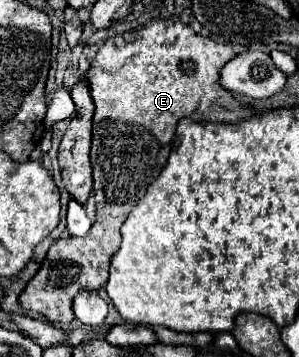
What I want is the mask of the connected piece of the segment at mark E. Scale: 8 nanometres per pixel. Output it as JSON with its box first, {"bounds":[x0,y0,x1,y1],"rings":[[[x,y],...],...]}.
{"bounds":[20,20,260,324],"rings":[[[156,20],[142,30],[124,32],[120,36],[108,38],[98,50],[92,68],[86,78],[92,88],[94,98],[94,128],[92,128],[92,170],[94,170],[94,200],[96,200],[96,222],[86,236],[70,236],[56,240],[38,270],[38,274],[28,282],[24,294],[20,296],[20,306],[30,312],[44,314],[50,322],[70,324],[76,316],[72,310],[72,300],[82,290],[98,290],[108,280],[108,266],[114,250],[120,248],[120,226],[144,196],[146,188],[156,180],[156,176],[166,166],[168,154],[172,150],[172,140],[176,124],[180,118],[206,120],[206,122],[238,122],[252,118],[260,112],[248,104],[240,104],[226,88],[220,84],[220,70],[226,62],[234,58],[234,52],[226,44],[216,44],[210,38],[198,36],[190,26],[182,22]]]}

